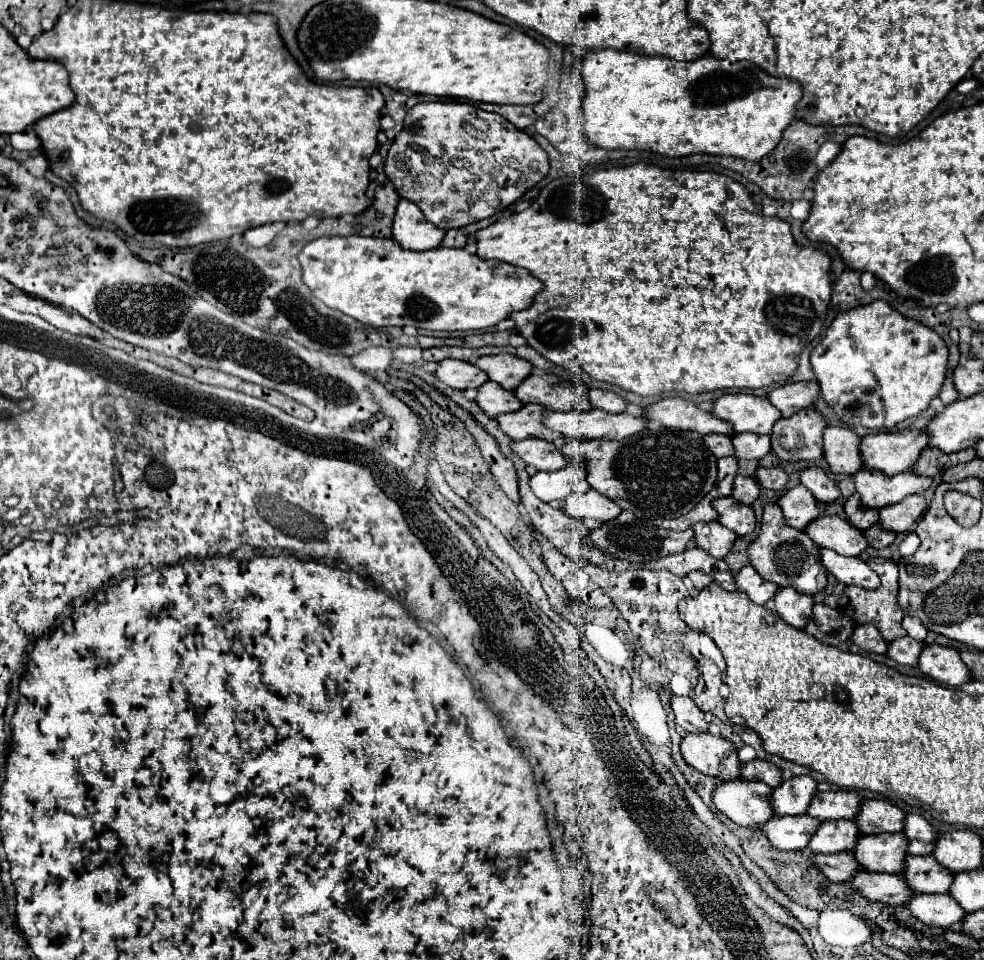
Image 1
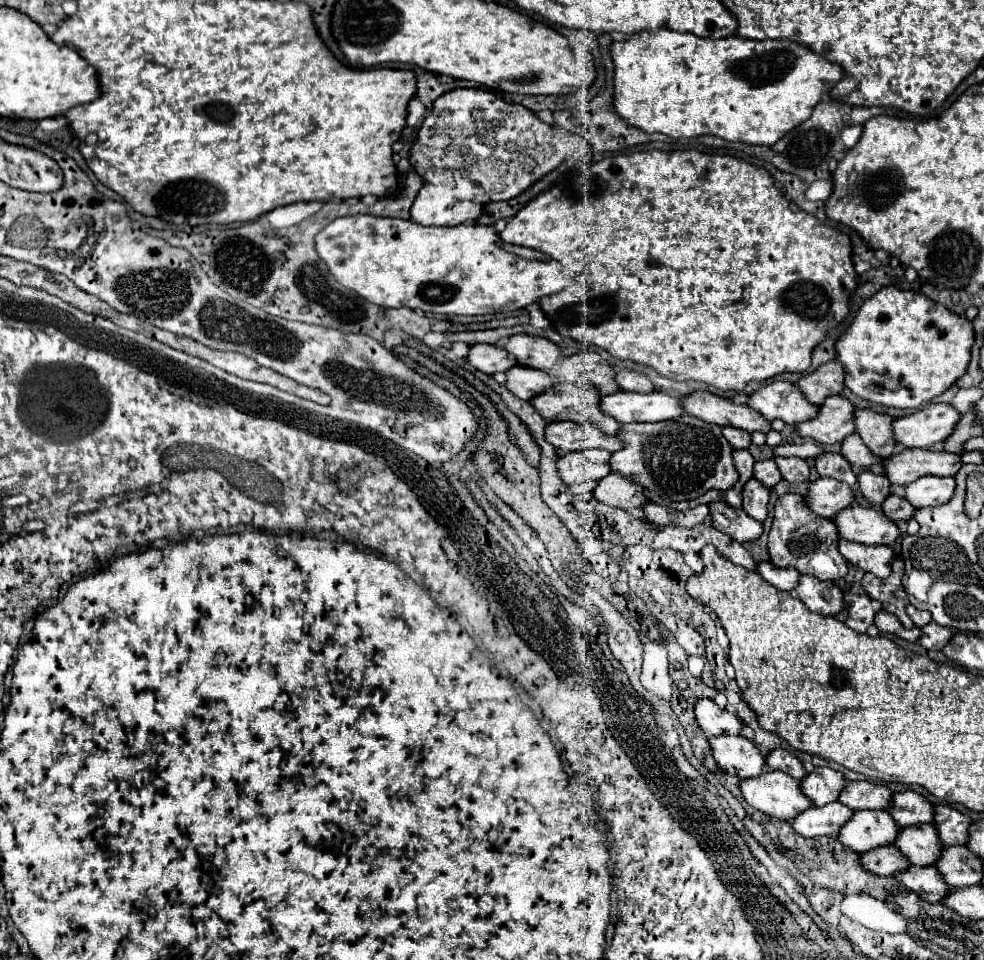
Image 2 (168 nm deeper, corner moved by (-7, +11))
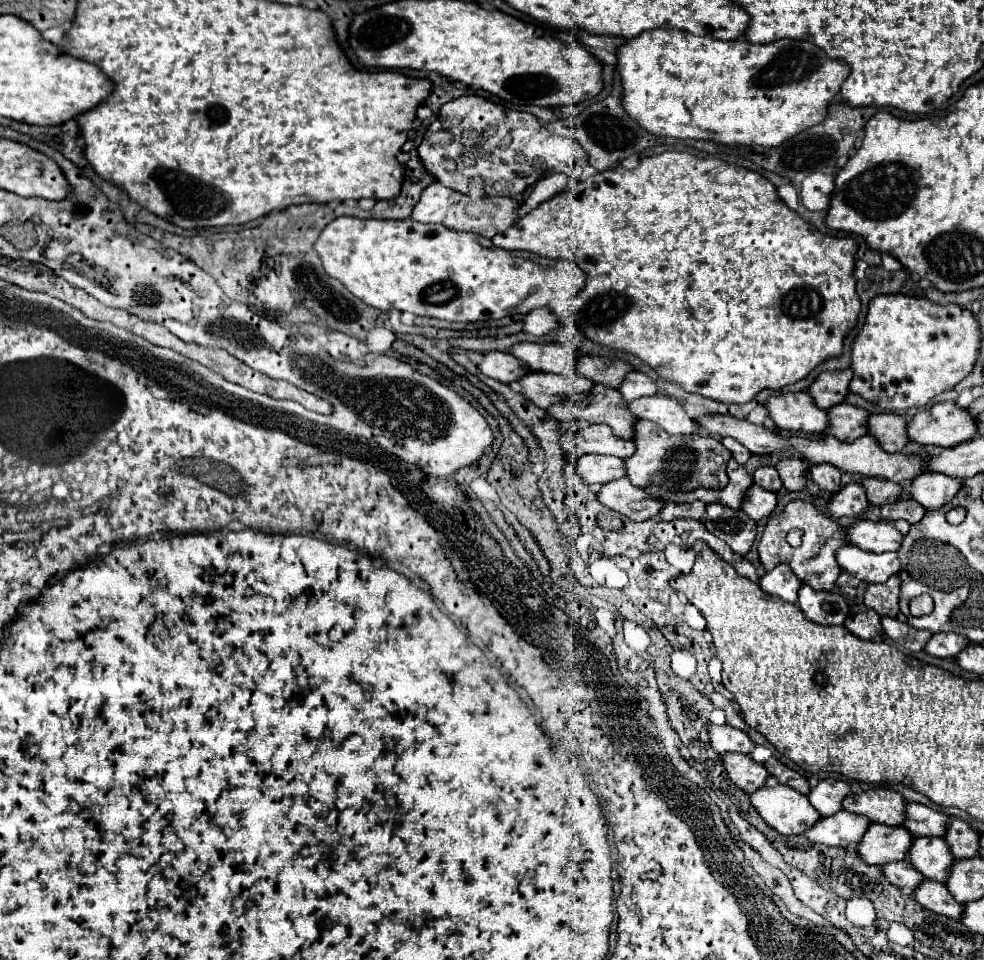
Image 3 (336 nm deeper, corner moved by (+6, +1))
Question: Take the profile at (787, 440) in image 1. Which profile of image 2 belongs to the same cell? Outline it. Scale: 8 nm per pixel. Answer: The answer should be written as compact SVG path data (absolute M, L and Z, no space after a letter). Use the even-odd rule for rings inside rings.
M830 396L822 406L820 406L820 412L814 420L808 420L808 422L802 422L796 426L796 430L800 432L800 436L804 438L812 438L814 442L818 444L836 444L836 442L842 442L846 436L850 436L854 432L854 404L844 398L844 396Z

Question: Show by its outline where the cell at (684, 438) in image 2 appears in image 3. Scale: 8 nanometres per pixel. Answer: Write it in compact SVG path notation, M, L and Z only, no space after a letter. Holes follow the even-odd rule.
M635 422L635 454L625 458L625 470L627 478L637 488L647 488L651 484L661 486L663 490L671 492L693 492L699 486L705 490L721 490L727 486L729 478L725 472L725 464L729 462L731 454L721 446L719 440L711 436L699 436L699 434L683 434L683 436L669 436L659 426L653 426L653 422Z

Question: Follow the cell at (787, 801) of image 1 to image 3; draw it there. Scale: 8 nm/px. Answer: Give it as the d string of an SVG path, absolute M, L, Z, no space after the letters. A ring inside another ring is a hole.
M829 776L811 788L807 798L821 816L829 816L829 814L835 814L837 810L841 810L841 800L847 794L849 794L849 782Z

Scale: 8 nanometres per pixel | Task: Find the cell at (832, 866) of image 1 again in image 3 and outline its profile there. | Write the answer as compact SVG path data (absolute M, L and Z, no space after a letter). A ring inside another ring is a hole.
M899 860L899 862L889 862L881 866L883 876L897 888L907 888L913 890L913 886L917 886L917 882L921 882L921 874L917 874L917 870L913 870L913 866L909 866L909 862Z

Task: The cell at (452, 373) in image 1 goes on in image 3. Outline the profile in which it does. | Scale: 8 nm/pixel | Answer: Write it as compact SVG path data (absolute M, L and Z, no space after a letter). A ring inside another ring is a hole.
M487 352L487 354L483 354L483 358L477 362L477 368L483 376L495 378L495 380L505 382L505 384L515 382L529 372L527 366L517 362L517 358L513 358L507 352Z

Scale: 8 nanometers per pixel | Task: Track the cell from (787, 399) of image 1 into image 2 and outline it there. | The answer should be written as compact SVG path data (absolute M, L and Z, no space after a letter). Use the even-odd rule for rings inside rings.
M838 360L822 364L816 372L804 376L796 386L810 398L814 404L822 404L828 396L842 394L844 390L844 368Z

